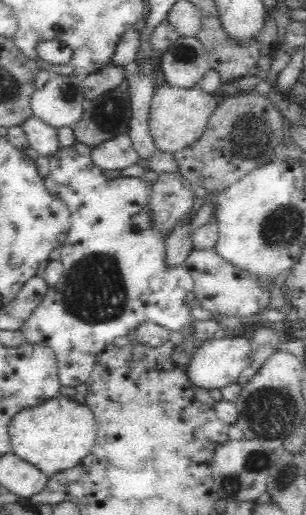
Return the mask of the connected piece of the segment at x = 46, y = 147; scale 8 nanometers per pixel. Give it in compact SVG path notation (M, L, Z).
M32 115L27 118L21 127L26 133L29 146L39 152L41 156L52 156L59 149L57 130L44 121Z

